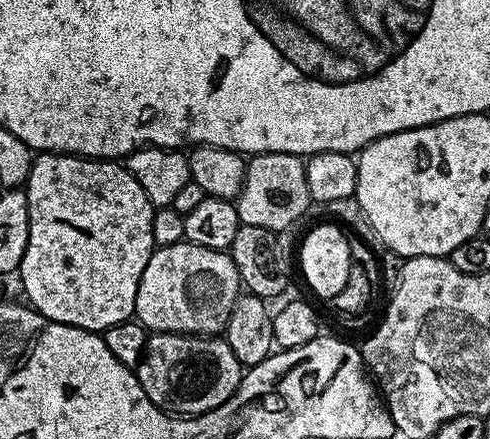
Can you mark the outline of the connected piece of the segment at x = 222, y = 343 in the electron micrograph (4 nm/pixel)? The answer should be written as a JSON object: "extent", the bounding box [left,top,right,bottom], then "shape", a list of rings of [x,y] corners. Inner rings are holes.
{"extent":[134,334,242,417],"shape":[[[149,334],[144,352],[134,368],[138,381],[161,411],[195,417],[221,407],[240,387],[242,368],[227,338],[199,335]]]}

